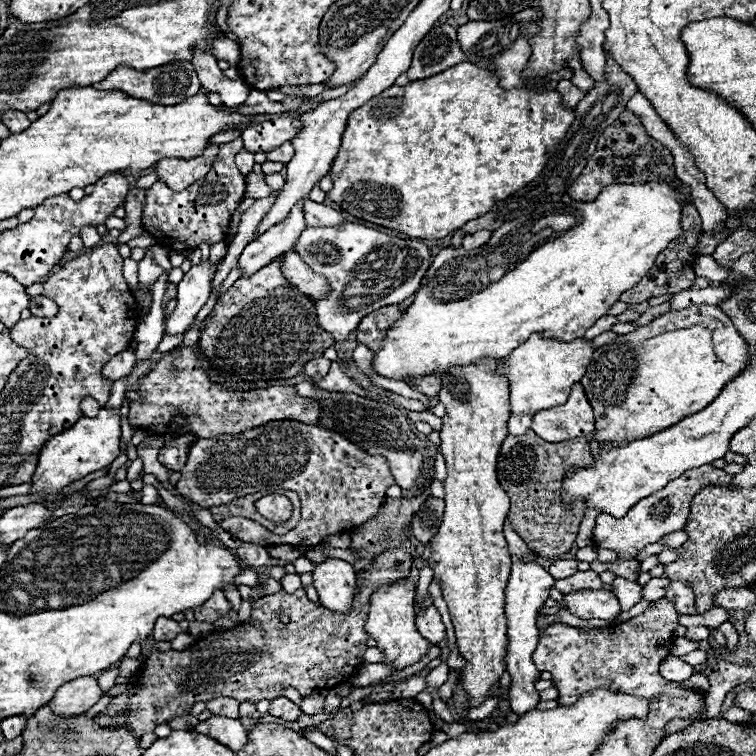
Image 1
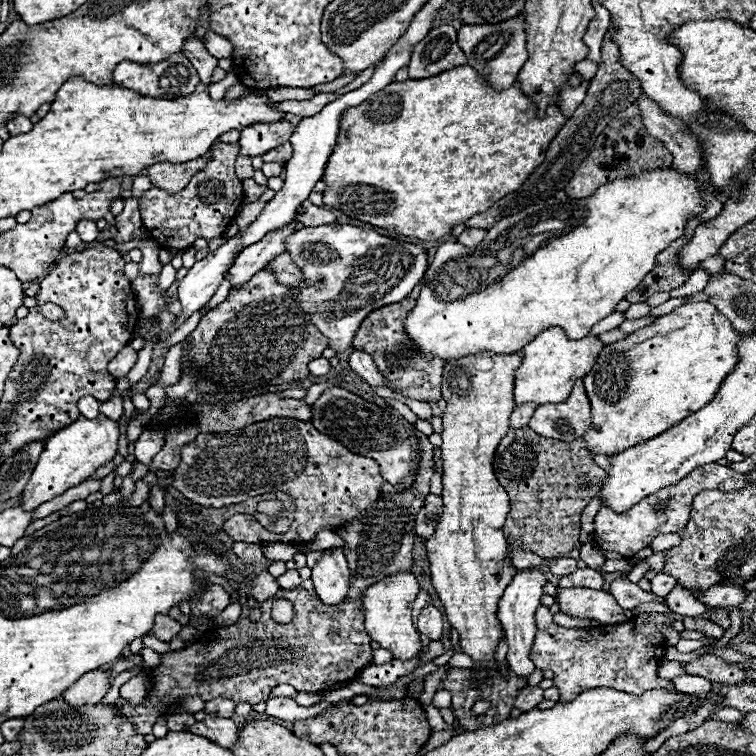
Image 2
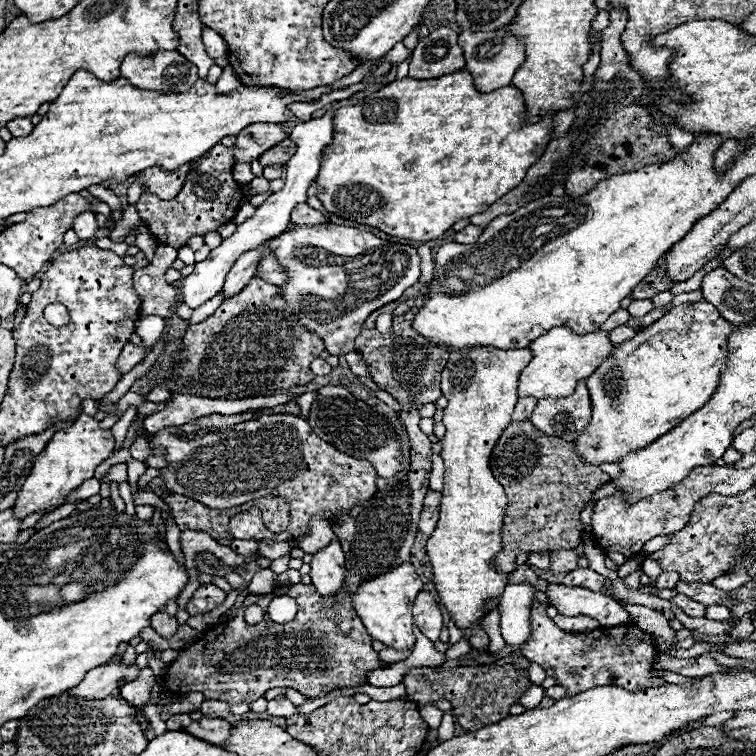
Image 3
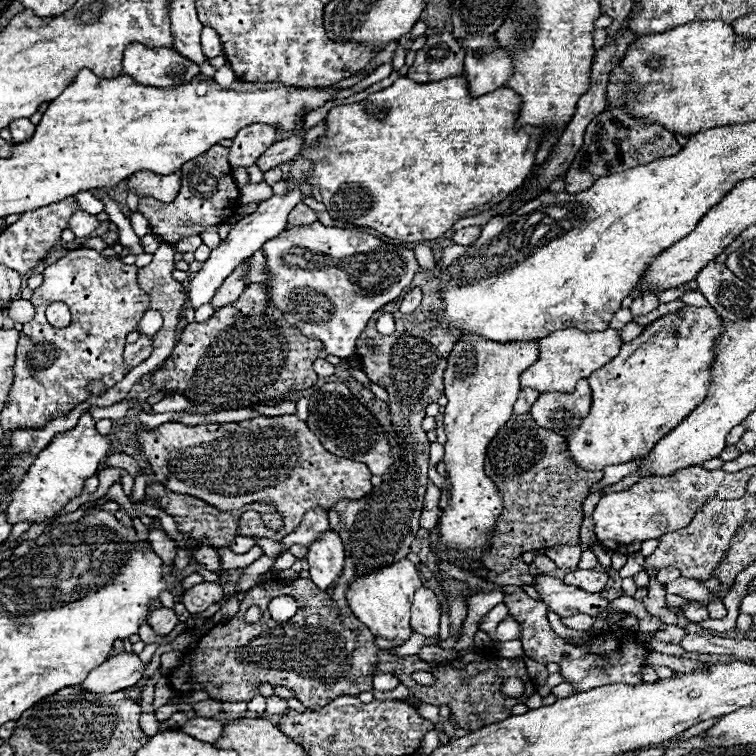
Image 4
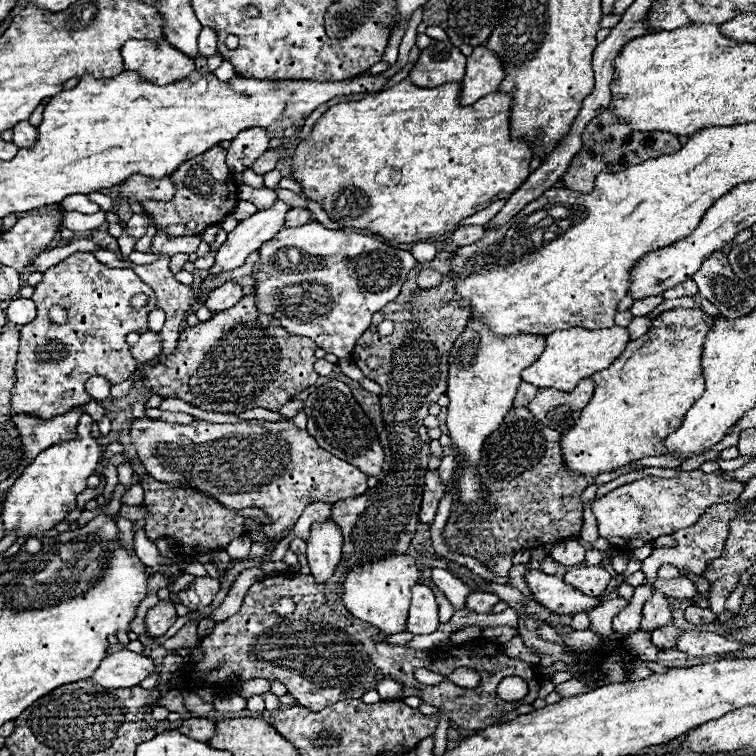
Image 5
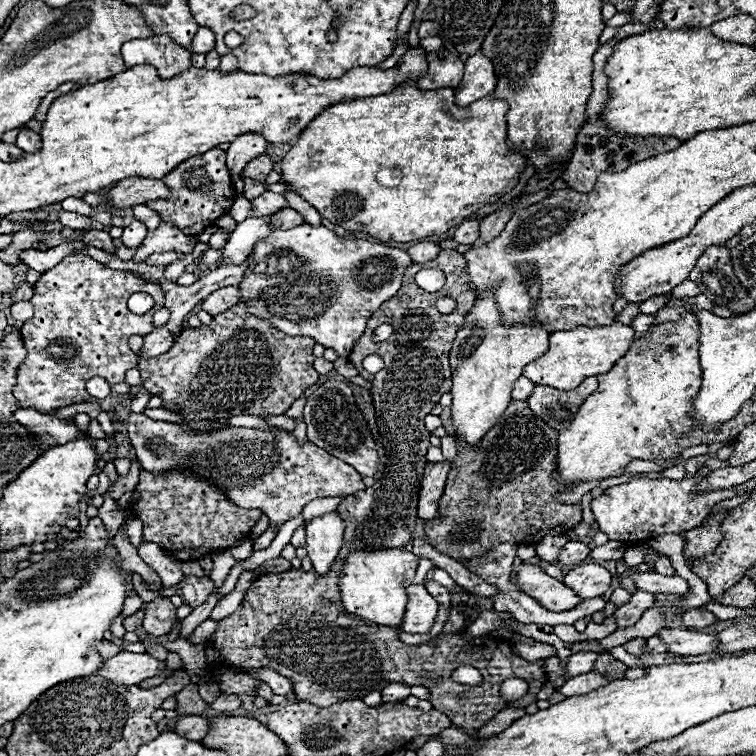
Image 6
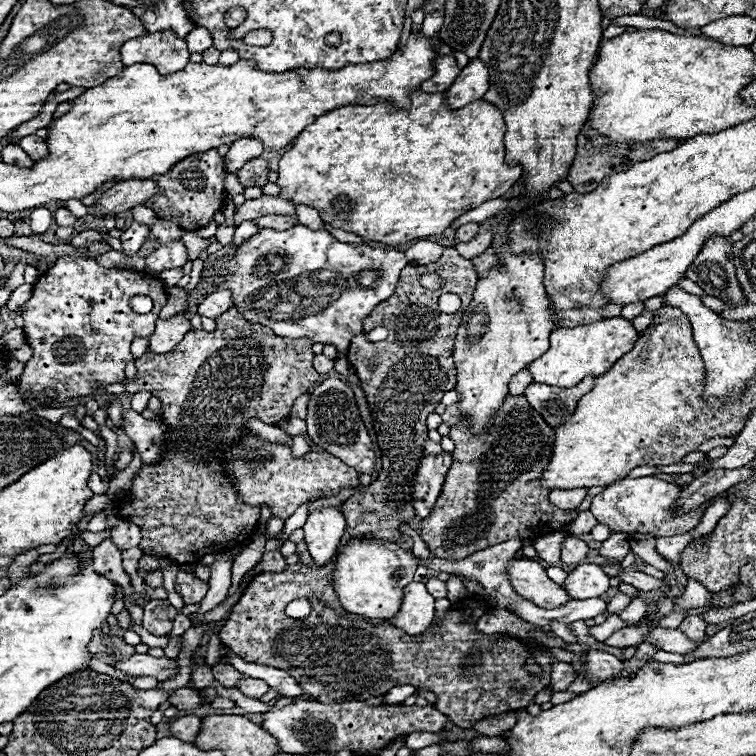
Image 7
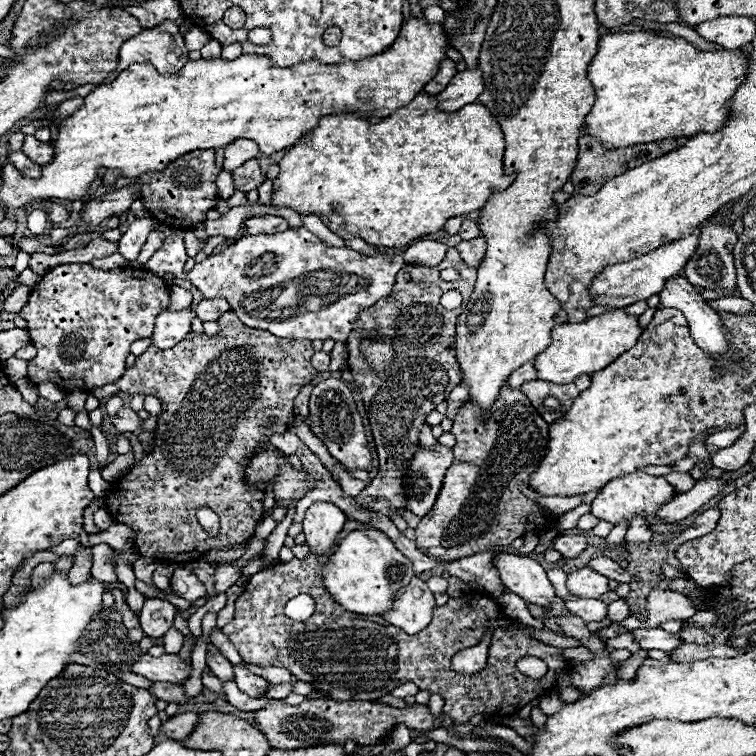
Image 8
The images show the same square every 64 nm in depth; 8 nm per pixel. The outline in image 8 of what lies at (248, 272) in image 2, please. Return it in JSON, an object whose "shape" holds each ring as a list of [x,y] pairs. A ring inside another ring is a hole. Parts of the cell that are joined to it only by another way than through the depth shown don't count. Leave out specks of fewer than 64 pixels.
{"shape":[[[214,298],[214,300],[202,300],[198,306],[196,306],[196,316],[202,320],[202,322],[208,322],[208,320],[218,320],[220,314],[228,312],[230,306],[224,298]]]}

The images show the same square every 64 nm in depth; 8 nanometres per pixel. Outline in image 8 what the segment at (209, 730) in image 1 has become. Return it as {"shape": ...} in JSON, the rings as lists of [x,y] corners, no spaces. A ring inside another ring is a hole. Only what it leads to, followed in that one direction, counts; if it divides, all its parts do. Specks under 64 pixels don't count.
{"shape":[[[196,712],[176,714],[176,716],[170,716],[166,722],[162,722],[160,732],[166,734],[168,738],[172,738],[172,740],[184,740],[192,732],[196,722],[198,722],[198,714]]]}

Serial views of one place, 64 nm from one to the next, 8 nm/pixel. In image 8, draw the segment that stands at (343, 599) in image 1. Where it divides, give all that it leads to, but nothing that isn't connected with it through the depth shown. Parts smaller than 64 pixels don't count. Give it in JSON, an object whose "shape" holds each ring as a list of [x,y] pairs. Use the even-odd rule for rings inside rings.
{"shape":[[[314,502],[304,516],[306,542],[316,554],[324,554],[332,544],[334,536],[346,522],[344,512],[332,502]]]}

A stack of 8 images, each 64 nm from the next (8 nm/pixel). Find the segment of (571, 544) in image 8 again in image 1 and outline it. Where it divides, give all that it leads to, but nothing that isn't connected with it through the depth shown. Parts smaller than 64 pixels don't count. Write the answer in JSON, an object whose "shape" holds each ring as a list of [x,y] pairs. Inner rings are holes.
{"shape":[[[556,558],[556,560],[550,564],[548,572],[550,572],[556,580],[568,578],[568,576],[572,576],[572,574],[578,572],[578,562],[576,562],[576,560],[570,560],[570,558]]]}

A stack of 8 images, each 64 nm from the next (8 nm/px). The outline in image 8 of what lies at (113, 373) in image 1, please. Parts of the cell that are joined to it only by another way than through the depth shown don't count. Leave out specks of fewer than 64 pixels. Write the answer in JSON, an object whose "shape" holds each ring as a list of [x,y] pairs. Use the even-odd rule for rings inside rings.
{"shape":[[[190,308],[184,310],[162,310],[156,316],[156,328],[152,334],[152,344],[160,350],[172,348],[190,332],[190,322],[196,314]]]}

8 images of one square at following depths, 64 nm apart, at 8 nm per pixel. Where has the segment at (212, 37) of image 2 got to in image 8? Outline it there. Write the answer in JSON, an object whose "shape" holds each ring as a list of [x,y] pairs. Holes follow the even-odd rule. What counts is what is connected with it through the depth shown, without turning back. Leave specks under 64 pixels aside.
{"shape":[[[196,26],[184,34],[184,42],[186,42],[188,50],[200,50],[208,42],[208,34]]]}

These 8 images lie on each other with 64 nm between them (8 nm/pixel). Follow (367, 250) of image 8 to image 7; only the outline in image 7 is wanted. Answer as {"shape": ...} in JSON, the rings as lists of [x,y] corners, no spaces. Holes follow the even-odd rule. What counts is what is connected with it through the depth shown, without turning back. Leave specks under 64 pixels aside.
{"shape":[[[325,224],[325,229],[329,231],[333,237],[341,242],[351,243],[354,245],[359,245],[364,242],[360,236],[354,233],[332,228],[329,224]]]}

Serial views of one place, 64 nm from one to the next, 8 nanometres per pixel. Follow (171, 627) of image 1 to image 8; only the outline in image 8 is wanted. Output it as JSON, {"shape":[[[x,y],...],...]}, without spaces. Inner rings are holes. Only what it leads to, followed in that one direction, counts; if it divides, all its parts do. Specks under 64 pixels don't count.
{"shape":[[[152,598],[152,600],[144,602],[144,608],[142,608],[138,620],[140,620],[140,626],[146,636],[160,638],[170,630],[174,616],[176,616],[176,608],[170,602]]]}

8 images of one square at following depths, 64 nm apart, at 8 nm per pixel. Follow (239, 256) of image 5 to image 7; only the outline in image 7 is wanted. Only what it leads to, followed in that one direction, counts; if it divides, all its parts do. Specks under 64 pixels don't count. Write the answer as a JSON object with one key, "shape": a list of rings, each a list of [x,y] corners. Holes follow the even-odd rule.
{"shape":[[[242,222],[238,228],[236,228],[236,232],[234,232],[234,238],[232,238],[232,242],[234,242],[234,248],[236,246],[240,246],[242,242],[246,242],[250,236],[254,236],[254,234],[258,234],[260,230],[256,228],[256,224],[252,224],[252,222]]]}

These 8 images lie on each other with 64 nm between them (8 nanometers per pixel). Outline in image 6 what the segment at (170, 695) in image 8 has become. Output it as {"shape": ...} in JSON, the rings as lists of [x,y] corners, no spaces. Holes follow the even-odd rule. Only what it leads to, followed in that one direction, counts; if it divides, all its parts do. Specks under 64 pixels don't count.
{"shape":[[[188,684],[184,686],[184,690],[180,690],[176,696],[176,704],[178,704],[178,714],[186,714],[186,716],[192,716],[192,714],[200,714],[202,710],[208,708],[208,704],[198,696],[198,686],[196,684]]]}

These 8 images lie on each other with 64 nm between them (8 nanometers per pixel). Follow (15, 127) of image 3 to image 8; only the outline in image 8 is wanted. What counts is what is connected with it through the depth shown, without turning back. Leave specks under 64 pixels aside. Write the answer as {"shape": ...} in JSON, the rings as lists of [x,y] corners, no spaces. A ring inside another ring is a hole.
{"shape":[[[26,136],[26,138],[24,138],[22,152],[24,152],[32,162],[36,162],[36,164],[40,164],[40,166],[52,162],[52,158],[54,158],[54,148],[52,148],[50,144],[46,144],[46,142],[36,140],[34,136]]]}

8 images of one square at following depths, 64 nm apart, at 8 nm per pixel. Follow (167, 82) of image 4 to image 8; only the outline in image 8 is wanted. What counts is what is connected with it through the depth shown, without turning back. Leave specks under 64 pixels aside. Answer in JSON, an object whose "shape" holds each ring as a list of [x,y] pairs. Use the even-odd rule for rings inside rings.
{"shape":[[[162,22],[152,30],[126,40],[120,48],[118,70],[130,64],[154,64],[158,72],[176,72],[188,62],[188,50],[184,46],[182,32],[176,22]]]}

